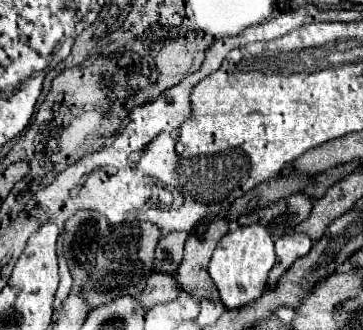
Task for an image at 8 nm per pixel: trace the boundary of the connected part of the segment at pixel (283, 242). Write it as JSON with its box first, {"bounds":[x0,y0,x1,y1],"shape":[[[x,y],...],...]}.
{"bounds":[267,233,313,289],"shape":[[[293,233],[293,235],[281,235],[275,241],[275,251],[277,251],[277,261],[269,273],[267,279],[267,287],[273,289],[275,281],[295,263],[295,259],[299,259],[301,255],[307,255],[311,249],[313,241],[303,235],[303,233]]]}

